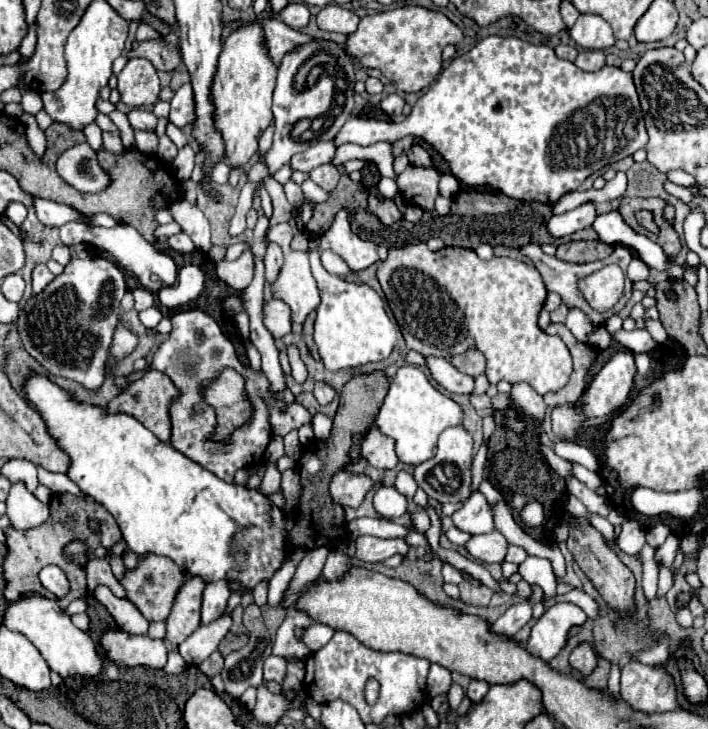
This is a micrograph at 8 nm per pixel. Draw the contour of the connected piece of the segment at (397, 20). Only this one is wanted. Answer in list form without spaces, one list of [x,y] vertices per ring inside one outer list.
[[[403,6],[361,18],[357,32],[347,36],[343,48],[347,56],[359,60],[359,66],[381,70],[397,90],[421,92],[441,72],[443,48],[447,44],[459,44],[461,40],[463,32],[445,14],[421,6]]]

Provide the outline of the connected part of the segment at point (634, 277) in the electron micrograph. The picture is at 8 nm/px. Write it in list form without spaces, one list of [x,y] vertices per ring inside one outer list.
[[[633,258],[629,268],[627,268],[627,276],[631,282],[639,282],[639,280],[647,280],[649,276],[649,266],[641,260],[641,258]]]

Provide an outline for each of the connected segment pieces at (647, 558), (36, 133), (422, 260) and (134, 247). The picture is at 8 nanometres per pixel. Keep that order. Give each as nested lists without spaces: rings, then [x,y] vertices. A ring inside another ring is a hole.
[[[649,544],[643,546],[641,550],[641,556],[643,556],[643,592],[645,592],[645,598],[647,602],[651,602],[655,598],[655,592],[657,592],[657,560],[653,556],[653,548]]]
[[[23,114],[21,120],[25,122],[25,128],[27,128],[27,140],[29,140],[33,152],[35,152],[37,156],[43,156],[43,152],[45,152],[45,134],[43,134],[43,130],[37,126],[35,116]]]
[[[419,242],[419,244],[411,244],[411,246],[403,246],[403,248],[391,248],[389,250],[389,256],[385,262],[381,262],[379,270],[377,270],[377,280],[387,296],[387,302],[395,314],[395,320],[397,324],[401,326],[401,332],[405,336],[405,342],[407,342],[407,348],[411,350],[417,350],[419,354],[423,356],[455,356],[455,354],[461,354],[469,348],[477,348],[485,354],[487,358],[487,380],[491,384],[499,384],[501,380],[509,382],[509,384],[517,384],[517,382],[527,382],[531,384],[531,388],[537,392],[537,394],[547,394],[547,392],[555,392],[559,388],[563,388],[567,382],[569,382],[569,376],[571,376],[571,354],[567,352],[567,346],[563,344],[563,340],[559,340],[559,336],[547,336],[543,330],[539,330],[537,326],[537,316],[543,308],[543,302],[547,298],[547,288],[537,272],[535,266],[529,266],[521,260],[511,260],[511,258],[491,258],[491,260],[481,260],[477,258],[477,254],[469,248],[443,248],[443,250],[437,250],[437,252],[429,252],[427,244],[425,242]]]
[[[67,222],[61,226],[61,242],[65,246],[77,244],[77,242],[87,242],[97,246],[99,250],[105,250],[111,254],[111,258],[119,264],[119,268],[129,270],[131,274],[137,276],[141,286],[145,286],[151,292],[161,290],[163,286],[173,286],[177,282],[177,266],[171,256],[165,252],[159,252],[151,242],[147,242],[137,228],[129,224],[117,224],[115,228],[91,228],[83,222]]]

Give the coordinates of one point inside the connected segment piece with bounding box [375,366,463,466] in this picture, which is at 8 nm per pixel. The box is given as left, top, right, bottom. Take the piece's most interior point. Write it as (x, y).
(414, 414)

